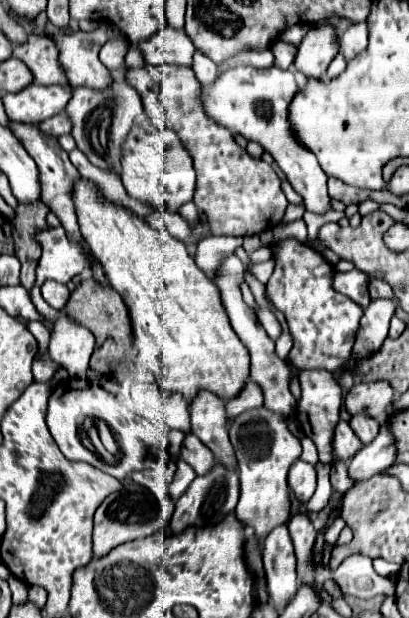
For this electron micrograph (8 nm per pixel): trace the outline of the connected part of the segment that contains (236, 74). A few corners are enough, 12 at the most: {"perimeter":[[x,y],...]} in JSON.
{"perimeter":[[241,65],[199,101],[271,153],[307,211],[331,209],[327,175],[299,141],[291,71]]}

